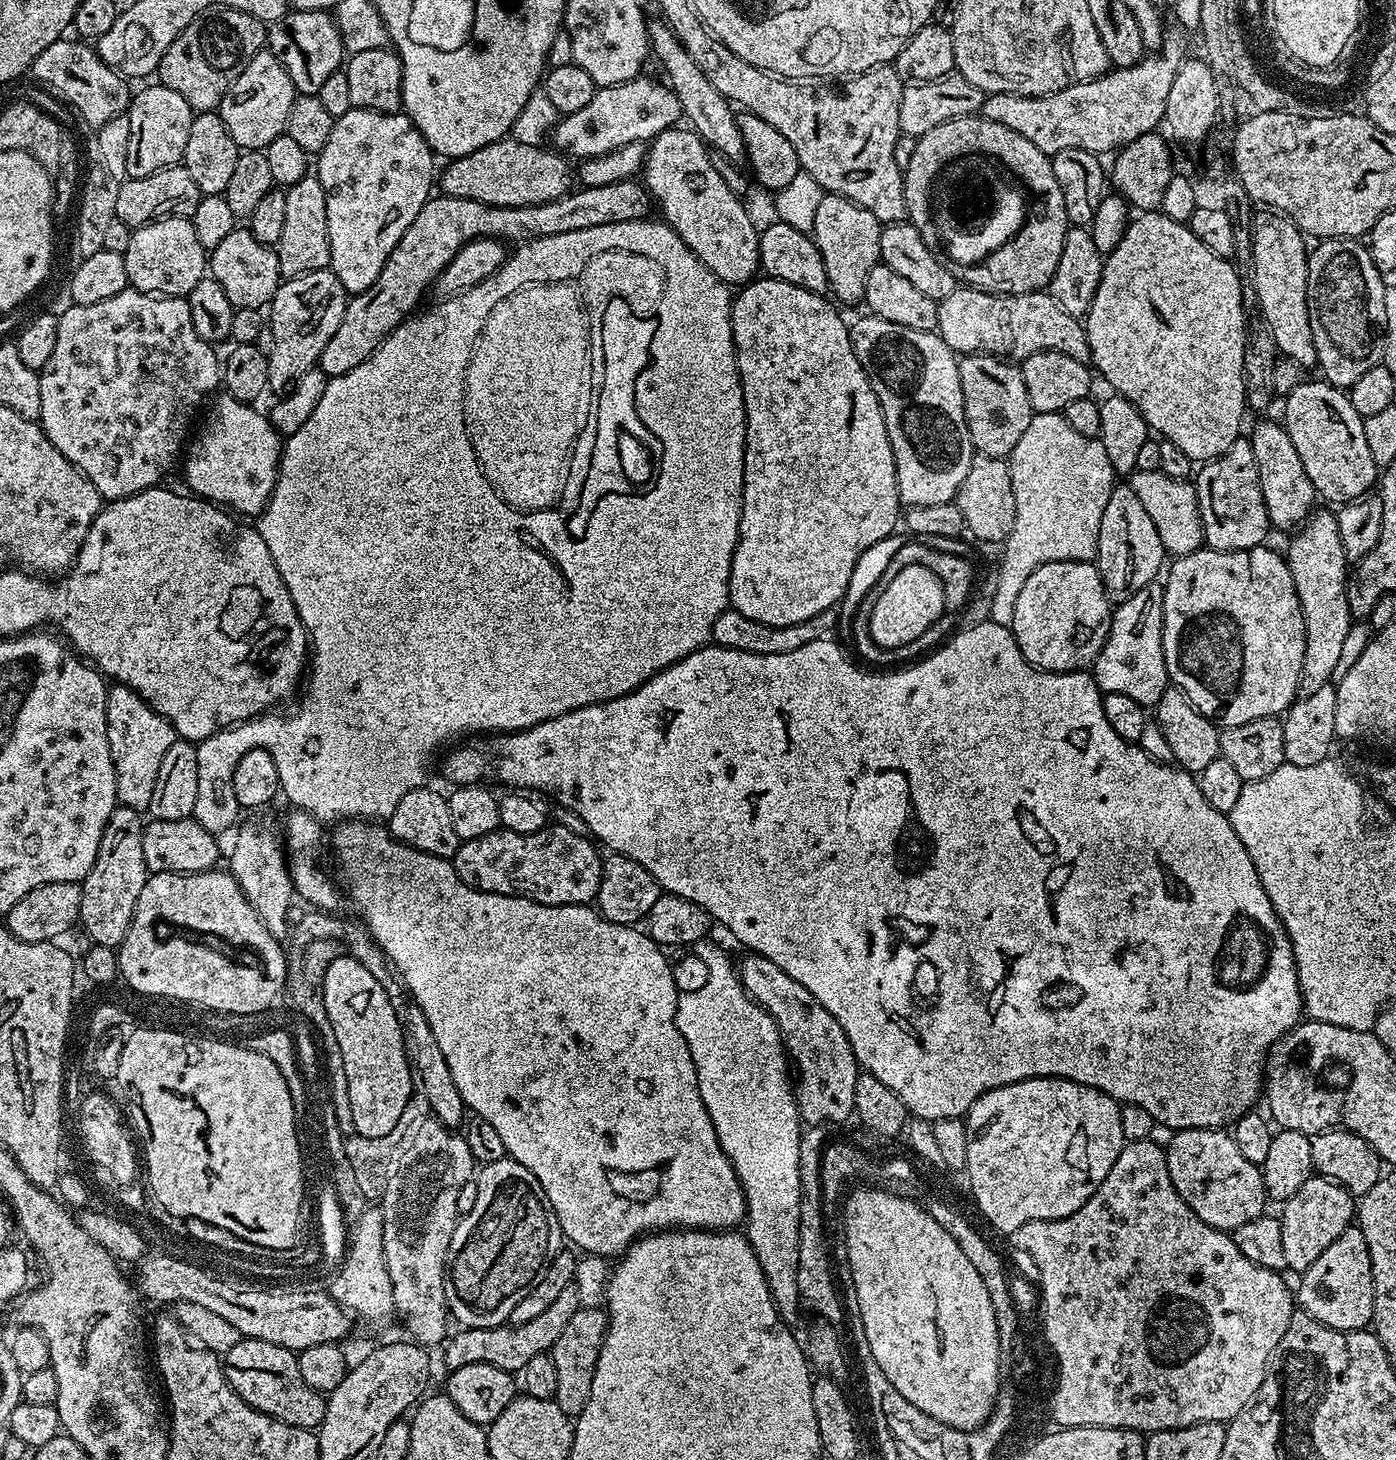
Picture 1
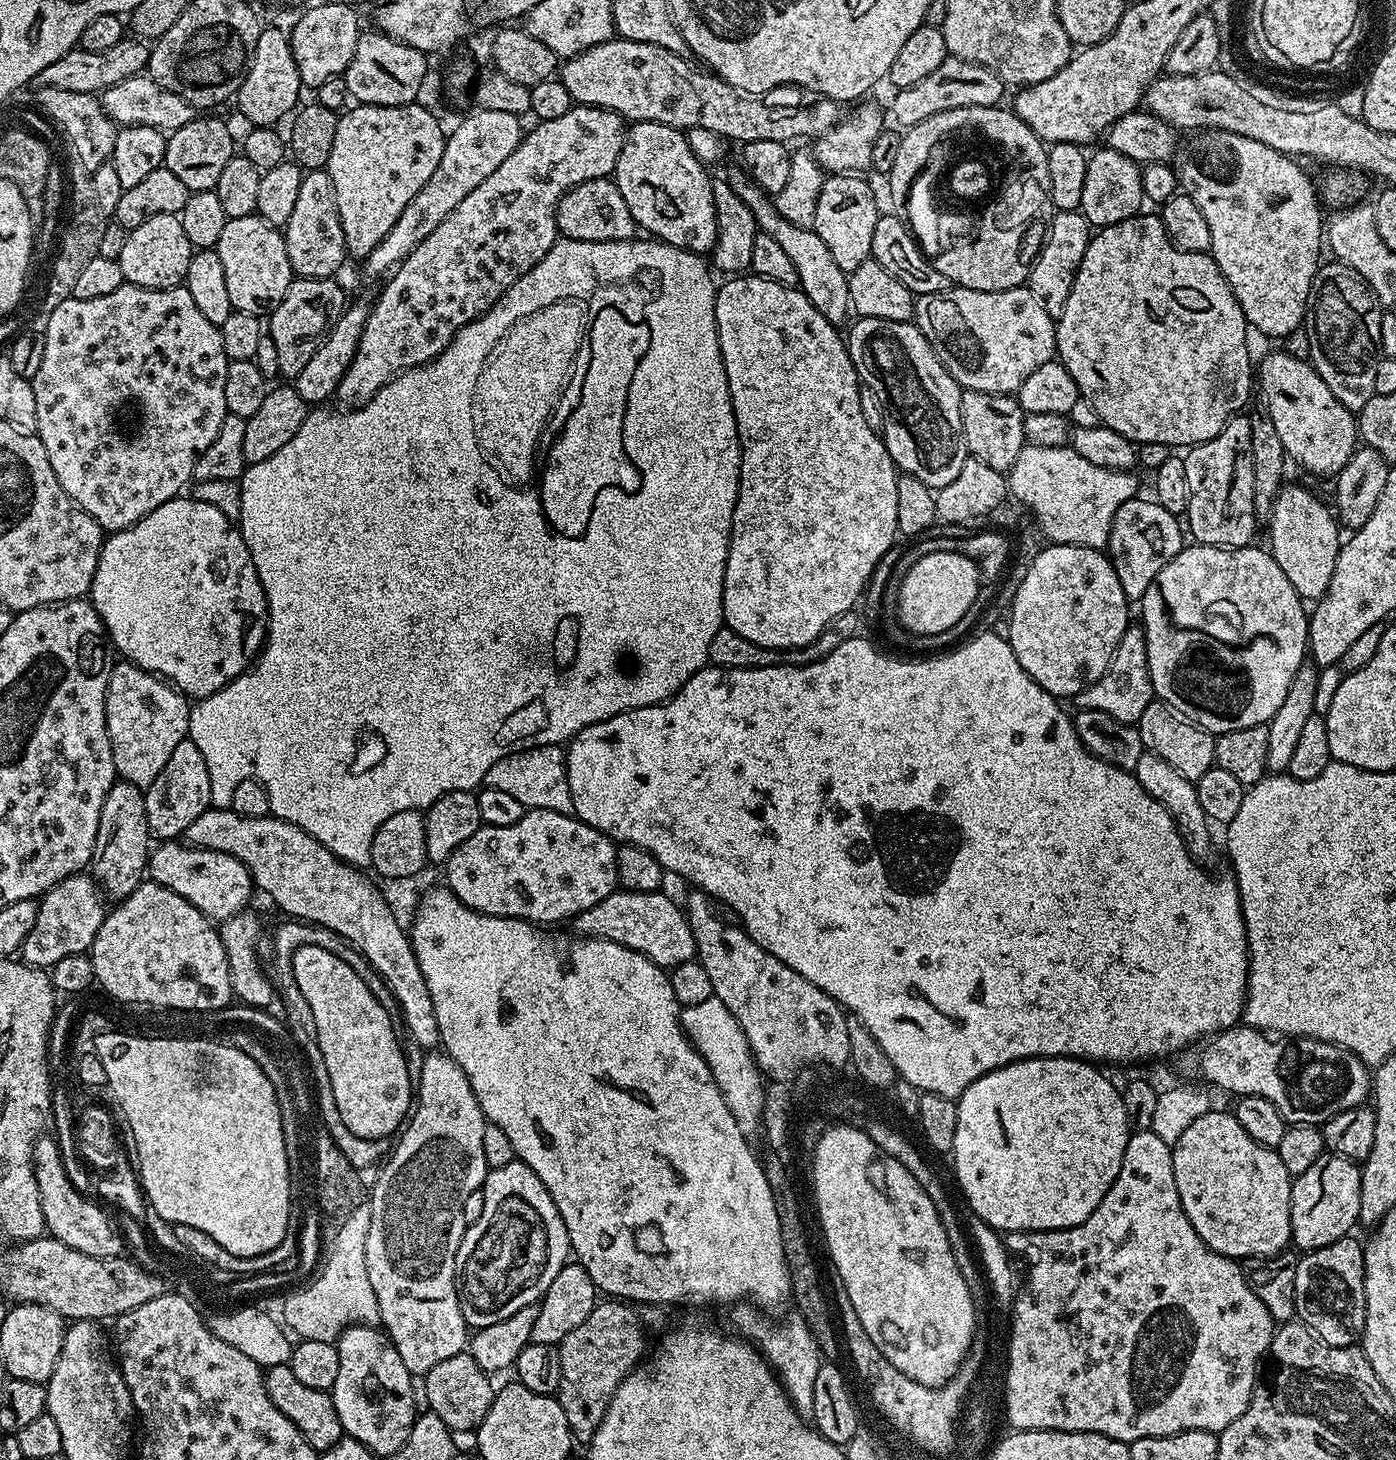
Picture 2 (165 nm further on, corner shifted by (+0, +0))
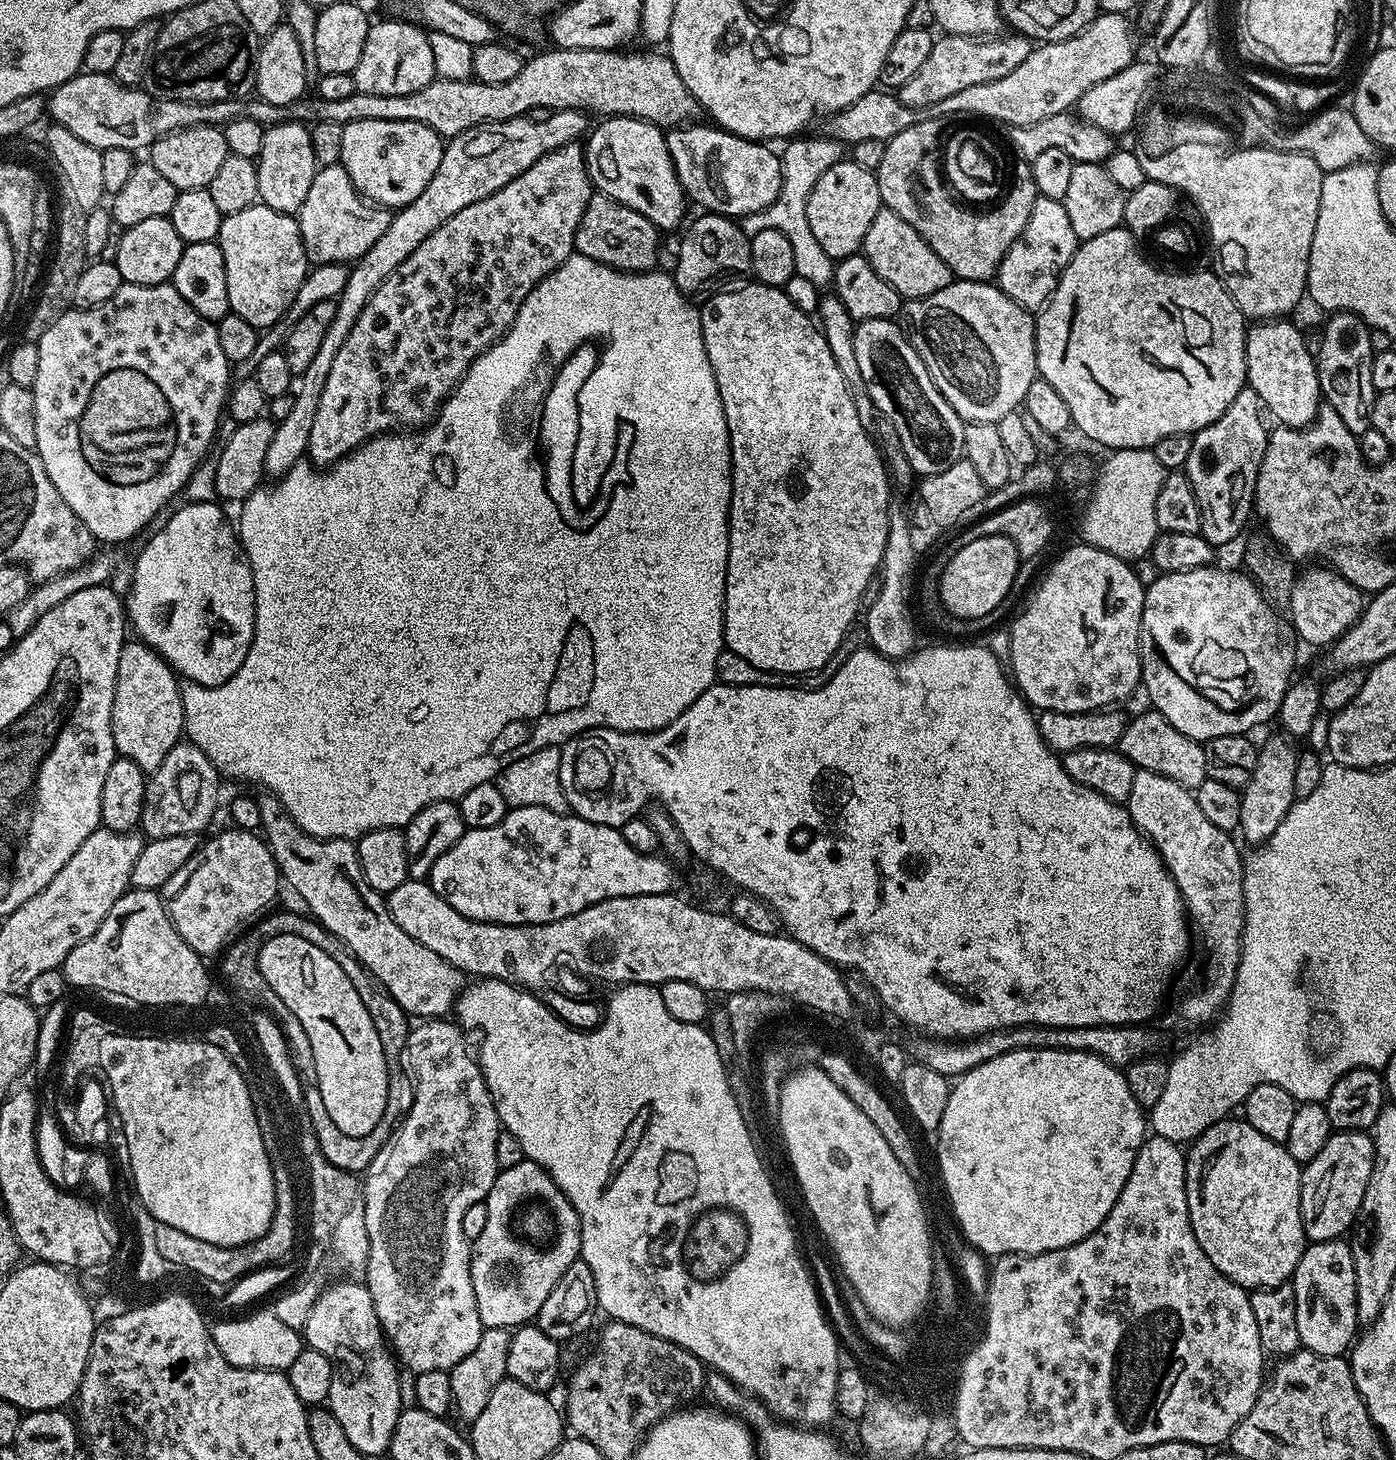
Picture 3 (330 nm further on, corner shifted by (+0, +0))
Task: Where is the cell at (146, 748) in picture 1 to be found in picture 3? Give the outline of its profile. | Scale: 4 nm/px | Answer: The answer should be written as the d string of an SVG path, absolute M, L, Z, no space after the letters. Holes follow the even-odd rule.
M143 642L125 643L122 654L118 654L118 678L114 690L114 706L112 707L112 737L116 747L117 757L134 762L145 774L150 774L162 766L166 754L181 743L185 735L184 707L180 697L180 684L177 673L166 661Z

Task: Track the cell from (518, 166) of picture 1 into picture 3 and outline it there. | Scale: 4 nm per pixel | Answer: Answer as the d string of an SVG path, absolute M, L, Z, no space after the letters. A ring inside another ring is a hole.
M594 194L582 214L582 222L578 222L575 251L586 258L594 258L594 262L608 264L619 272L650 272L657 267L656 259L660 256L660 248L656 243L660 236L658 229L642 214L630 210L630 206L622 206L622 202L609 196Z

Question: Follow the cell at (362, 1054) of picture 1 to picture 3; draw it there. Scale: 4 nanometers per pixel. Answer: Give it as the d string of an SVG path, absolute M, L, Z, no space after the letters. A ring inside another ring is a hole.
M290 930L281 931L277 936L271 936L268 940L263 941L260 952L257 954L256 967L259 968L262 978L266 980L278 998L286 1002L290 1014L302 1022L302 1030L306 1030L306 1038L310 1038L310 1050L314 1054L314 1073L316 1075L316 1085L320 1091L318 1104L324 1108L324 1114L327 1123L338 1126L339 1130L352 1137L365 1138L373 1130L383 1117L383 1111L386 1109L387 1096L387 1066L389 1064L387 1056L382 1050L382 1045L378 1038L378 1033L374 1030L374 1022L370 1022L370 1010L362 1004L362 999L358 996L358 991L354 988L354 982L350 982L348 977L348 968L340 965L330 953L324 948L319 948L312 940L307 940L304 936L295 936Z

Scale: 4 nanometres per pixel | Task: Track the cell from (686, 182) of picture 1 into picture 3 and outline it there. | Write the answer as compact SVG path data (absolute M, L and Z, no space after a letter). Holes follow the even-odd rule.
M610 116L599 122L597 128L595 125L587 133L588 144L583 145L593 189L599 195L622 202L622 206L630 206L630 210L642 214L658 230L679 229L685 223L686 197L670 158L665 129L633 116Z

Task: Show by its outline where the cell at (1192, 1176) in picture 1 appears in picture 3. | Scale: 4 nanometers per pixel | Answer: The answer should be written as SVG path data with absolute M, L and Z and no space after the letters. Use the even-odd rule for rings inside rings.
M1225 1118L1212 1124L1191 1141L1189 1148L1192 1149L1187 1149L1184 1169L1190 1226L1206 1258L1210 1258L1216 1269L1238 1287L1255 1290L1287 1284L1296 1273L1306 1247L1300 1213L1301 1165L1290 1158L1283 1143L1266 1138L1244 1118L1232 1119Z

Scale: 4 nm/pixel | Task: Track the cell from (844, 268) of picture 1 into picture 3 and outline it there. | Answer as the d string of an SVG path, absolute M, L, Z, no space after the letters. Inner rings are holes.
M851 158L840 160L818 182L814 182L814 190L810 190L810 198L806 202L806 219L810 221L810 231L818 238L818 246L833 262L845 260L847 256L857 255L864 247L866 230L870 230L870 222L874 222L874 214L880 212L882 205L878 194L878 182L875 172L862 170Z

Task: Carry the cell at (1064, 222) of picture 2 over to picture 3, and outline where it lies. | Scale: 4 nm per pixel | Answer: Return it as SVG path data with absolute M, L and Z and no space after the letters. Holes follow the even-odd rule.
M1037 195L1022 234L1018 234L1002 258L1000 269L994 277L995 283L1023 308L1039 310L1052 297L1060 275L1066 270L1070 258L1074 258L1077 247L1078 241L1070 226L1070 217L1066 215L1064 201Z

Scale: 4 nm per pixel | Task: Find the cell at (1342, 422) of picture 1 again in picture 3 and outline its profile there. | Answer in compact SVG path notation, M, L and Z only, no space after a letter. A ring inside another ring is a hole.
M1277 318L1256 322L1247 329L1246 338L1246 366L1248 367L1247 387L1254 389L1258 394L1261 405L1268 408L1277 416L1279 423L1285 428L1305 428L1311 424L1316 409L1322 403L1320 394L1320 383L1316 373L1316 362L1314 357L1306 350L1303 342L1303 334L1299 327L1291 324L1291 319Z

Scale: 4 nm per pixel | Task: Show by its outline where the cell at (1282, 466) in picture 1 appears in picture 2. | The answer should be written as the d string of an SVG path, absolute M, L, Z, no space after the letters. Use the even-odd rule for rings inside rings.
M1285 483L1274 498L1272 512L1266 518L1268 536L1272 539L1272 557L1282 566L1282 574L1290 578L1290 586L1305 602L1322 600L1330 586L1330 577L1338 562L1342 547L1341 525L1333 509L1328 508L1308 488L1300 484Z

